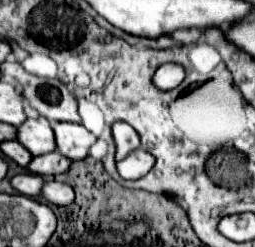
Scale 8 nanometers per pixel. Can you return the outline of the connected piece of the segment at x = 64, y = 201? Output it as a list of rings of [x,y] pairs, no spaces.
[[[47,182],[43,188],[43,198],[49,204],[57,204],[57,206],[69,206],[75,200],[75,192],[71,186],[61,184],[61,182]]]

